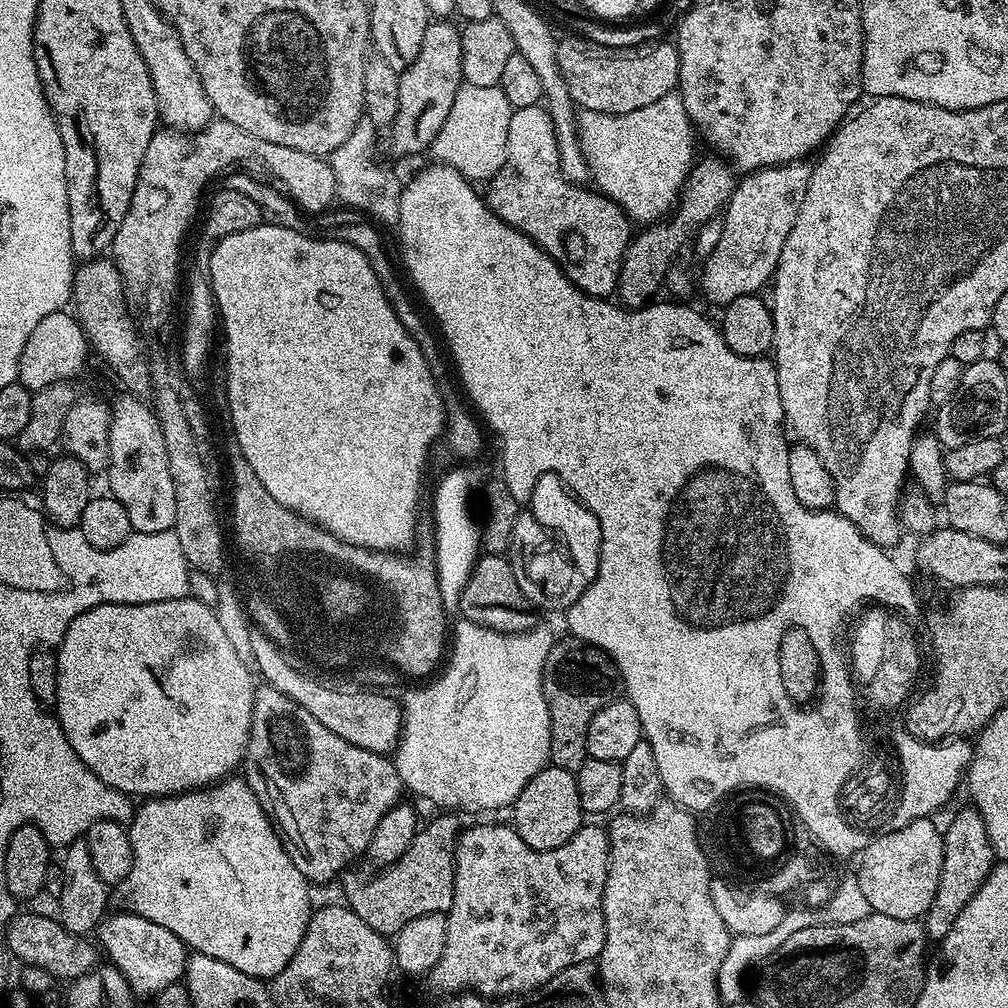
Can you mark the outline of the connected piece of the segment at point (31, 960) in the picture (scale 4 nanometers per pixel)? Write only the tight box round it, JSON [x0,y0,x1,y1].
[2,912,98,982]

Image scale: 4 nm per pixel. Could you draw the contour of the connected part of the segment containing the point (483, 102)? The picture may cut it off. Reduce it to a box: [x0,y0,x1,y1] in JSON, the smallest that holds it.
[430,86,497,182]

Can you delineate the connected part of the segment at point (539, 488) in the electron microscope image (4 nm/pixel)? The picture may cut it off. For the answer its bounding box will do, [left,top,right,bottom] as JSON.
[528,472,601,582]

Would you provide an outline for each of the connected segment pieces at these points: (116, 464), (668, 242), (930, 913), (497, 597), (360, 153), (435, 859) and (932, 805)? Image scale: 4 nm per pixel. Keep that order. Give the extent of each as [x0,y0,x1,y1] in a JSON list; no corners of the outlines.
[[106,394,176,532],[615,161,736,308],[922,806,998,942],[459,555,538,632],[326,113,402,222],[342,815,462,938],[900,732,973,821]]

